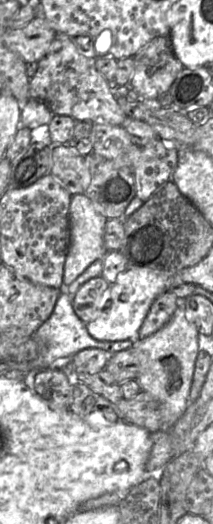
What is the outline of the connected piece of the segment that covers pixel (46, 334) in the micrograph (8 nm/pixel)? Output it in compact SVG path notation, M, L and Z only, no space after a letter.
M66 291L59 295L50 317L37 329L34 338L39 348L39 356L32 361L32 369L42 370L47 368L70 369L70 358L77 352L87 348L100 348L109 353L125 350L133 346L134 340L99 341L87 331L84 323L74 312L72 296Z

